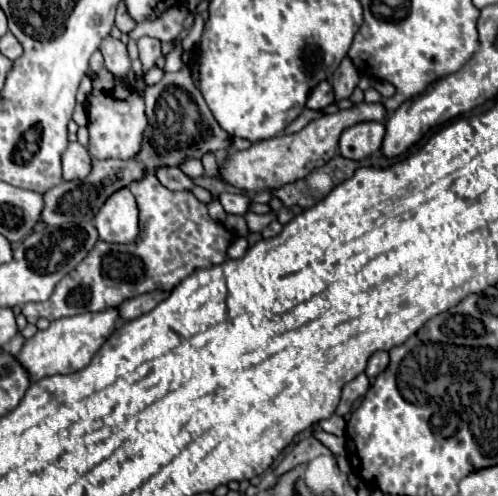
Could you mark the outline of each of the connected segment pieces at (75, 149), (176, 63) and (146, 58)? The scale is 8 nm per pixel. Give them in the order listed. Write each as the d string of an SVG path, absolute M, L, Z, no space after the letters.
M70 143L62 153L64 179L84 179L84 175L88 175L90 171L90 163L92 163L92 157L88 149L82 147L80 143Z
M182 47L175 48L172 51L172 53L170 53L168 57L166 57L168 61L165 61L164 70L167 72L180 70L180 67L182 67L182 59L181 59L182 53L183 53Z
M140 37L138 39L138 49L140 49L142 81L144 81L144 75L156 65L156 59L160 57L160 41L152 39L152 37Z

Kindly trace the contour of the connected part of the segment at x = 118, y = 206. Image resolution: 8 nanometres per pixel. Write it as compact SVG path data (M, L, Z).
M128 189L116 191L104 207L96 213L96 229L102 241L108 243L132 243L138 233L138 205Z

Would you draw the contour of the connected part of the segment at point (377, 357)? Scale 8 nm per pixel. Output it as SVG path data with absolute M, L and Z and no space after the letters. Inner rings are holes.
M376 351L372 355L372 359L368 361L368 367L366 367L368 379L374 379L380 371L384 371L384 367L388 367L388 353L386 351Z

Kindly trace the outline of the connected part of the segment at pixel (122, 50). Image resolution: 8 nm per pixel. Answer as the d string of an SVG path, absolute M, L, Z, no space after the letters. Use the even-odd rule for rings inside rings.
M110 35L102 41L100 45L100 51L104 55L104 61L106 61L106 69L112 71L116 77L124 79L130 69L132 69L132 61L128 57L128 49L126 45L120 41L120 39L112 39Z

